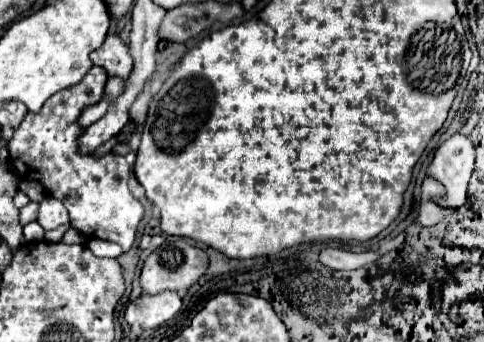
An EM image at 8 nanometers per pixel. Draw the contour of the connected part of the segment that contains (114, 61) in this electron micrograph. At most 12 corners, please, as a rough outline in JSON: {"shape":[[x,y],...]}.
{"shape":[[117,33],[91,53],[93,65],[129,77],[133,57]]}

